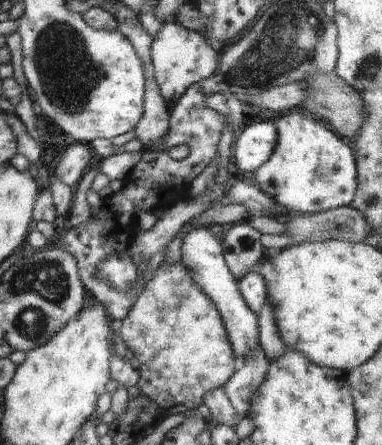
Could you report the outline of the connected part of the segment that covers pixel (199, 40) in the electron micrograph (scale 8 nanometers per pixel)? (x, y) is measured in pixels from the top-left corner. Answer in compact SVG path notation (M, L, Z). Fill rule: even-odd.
M169 20L162 24L161 30L153 38L150 56L156 84L169 107L175 105L192 85L211 78L220 64L220 49L203 34Z

